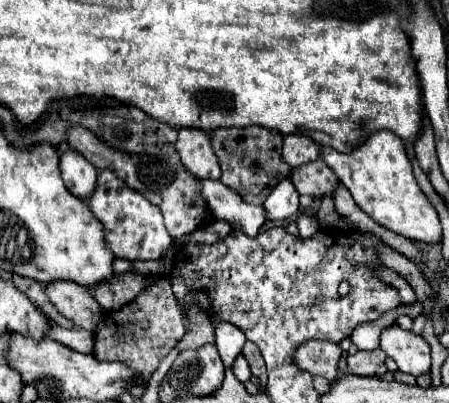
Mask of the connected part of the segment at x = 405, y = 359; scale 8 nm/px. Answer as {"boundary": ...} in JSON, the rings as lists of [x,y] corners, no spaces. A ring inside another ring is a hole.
{"boundary":[[[397,324],[385,328],[381,334],[381,348],[397,362],[401,372],[407,372],[415,378],[431,372],[429,344],[411,330],[403,330]]]}

